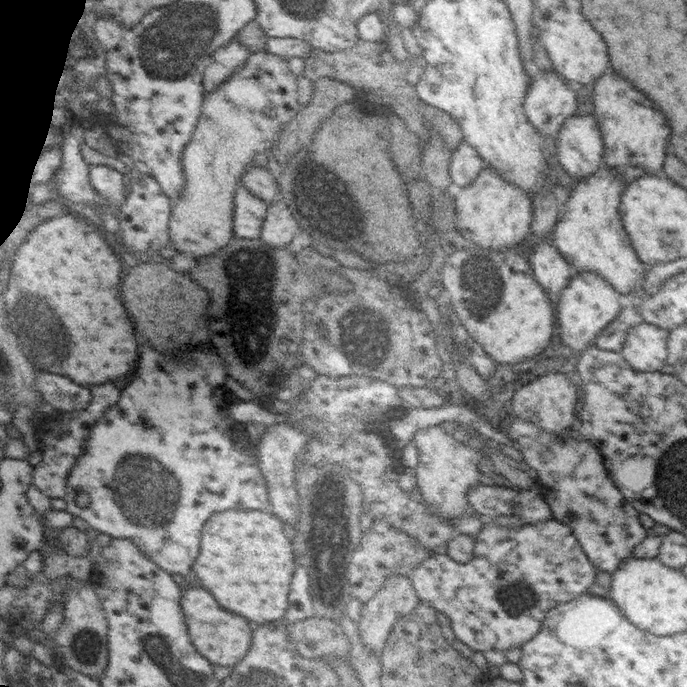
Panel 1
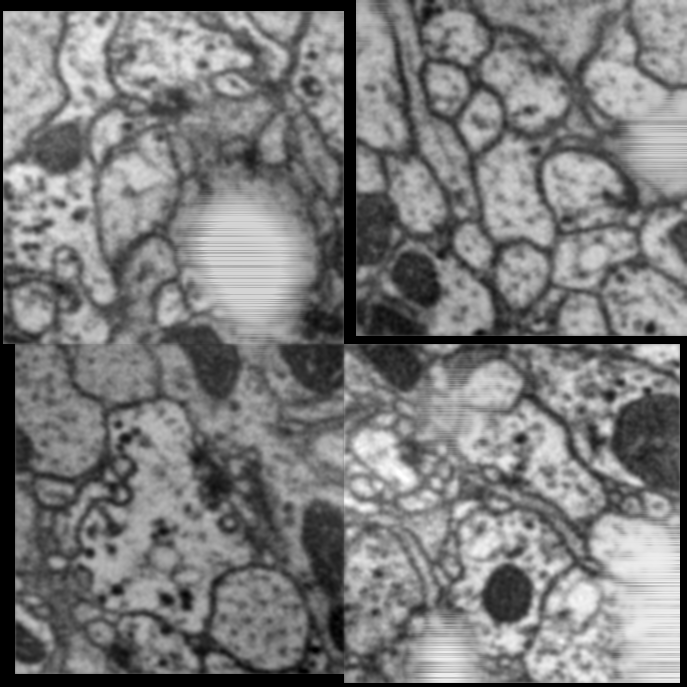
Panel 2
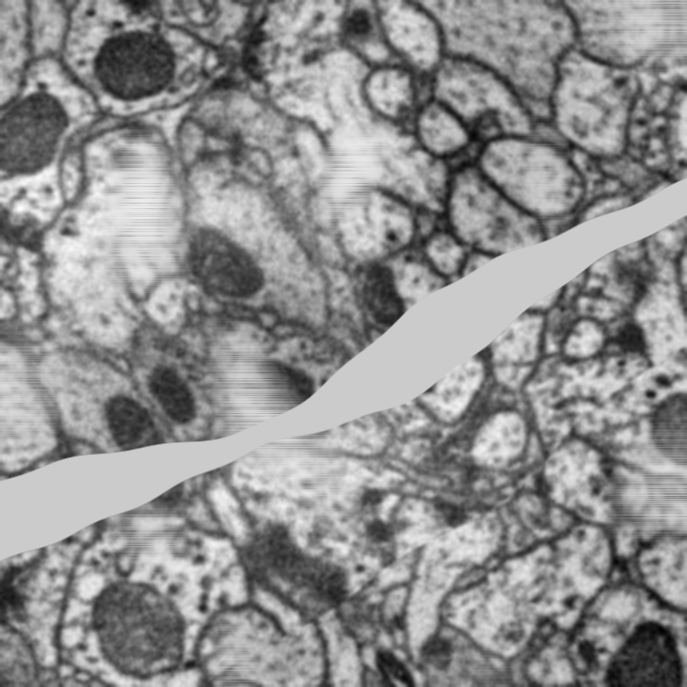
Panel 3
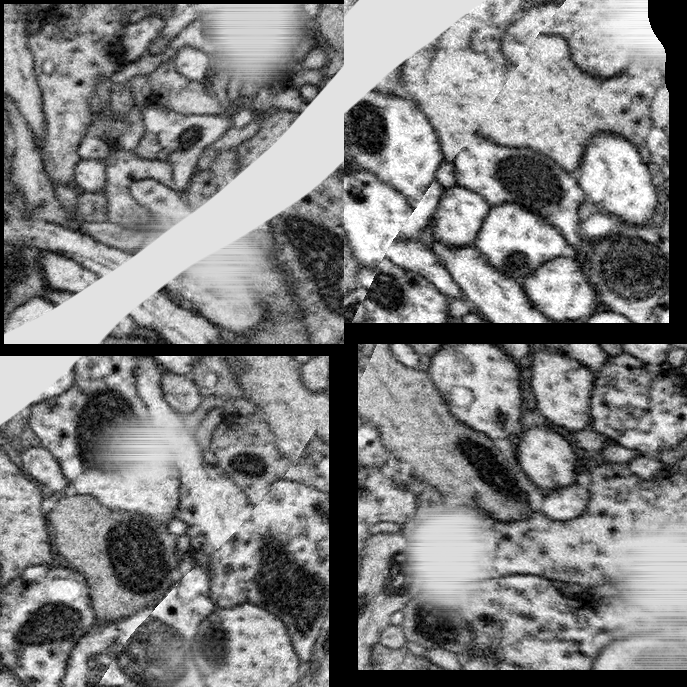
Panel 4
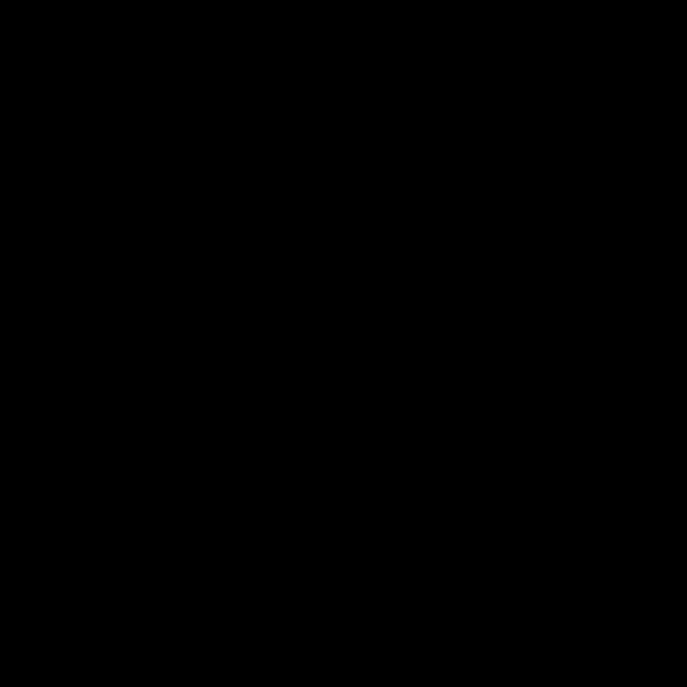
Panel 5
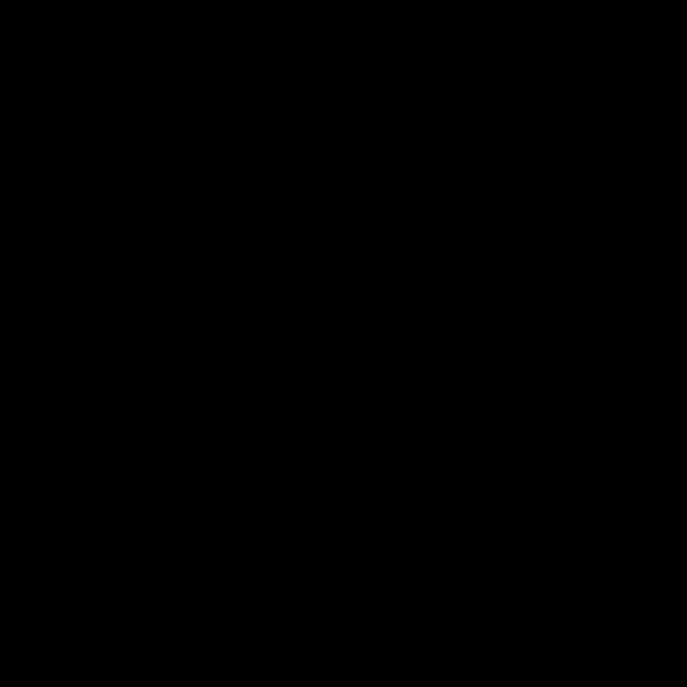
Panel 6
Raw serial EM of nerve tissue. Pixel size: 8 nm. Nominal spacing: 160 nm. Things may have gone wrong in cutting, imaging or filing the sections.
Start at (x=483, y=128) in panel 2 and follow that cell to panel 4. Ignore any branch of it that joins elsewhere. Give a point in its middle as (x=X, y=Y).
(x=457, y=222)

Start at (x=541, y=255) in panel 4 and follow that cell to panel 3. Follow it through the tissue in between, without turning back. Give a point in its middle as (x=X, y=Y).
(x=537, y=178)

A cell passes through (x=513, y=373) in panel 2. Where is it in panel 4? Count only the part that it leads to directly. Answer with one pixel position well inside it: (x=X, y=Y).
(x=548, y=459)

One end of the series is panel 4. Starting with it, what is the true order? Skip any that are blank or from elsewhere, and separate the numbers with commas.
4, 3, 1, 2

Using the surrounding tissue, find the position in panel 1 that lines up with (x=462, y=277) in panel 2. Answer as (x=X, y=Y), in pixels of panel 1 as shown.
(x=524, y=275)

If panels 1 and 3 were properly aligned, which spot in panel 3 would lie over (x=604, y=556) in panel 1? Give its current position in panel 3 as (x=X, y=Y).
(x=615, y=528)

